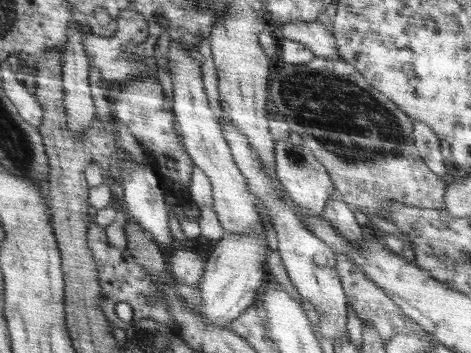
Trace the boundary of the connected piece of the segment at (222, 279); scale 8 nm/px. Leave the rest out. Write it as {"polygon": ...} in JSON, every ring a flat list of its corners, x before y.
{"polygon":[[223,235,218,246,205,262,204,274,198,288,201,292,201,304,196,310,215,325,229,328,249,308,256,298,256,290,262,284,264,264,268,256,267,237,262,235]]}

